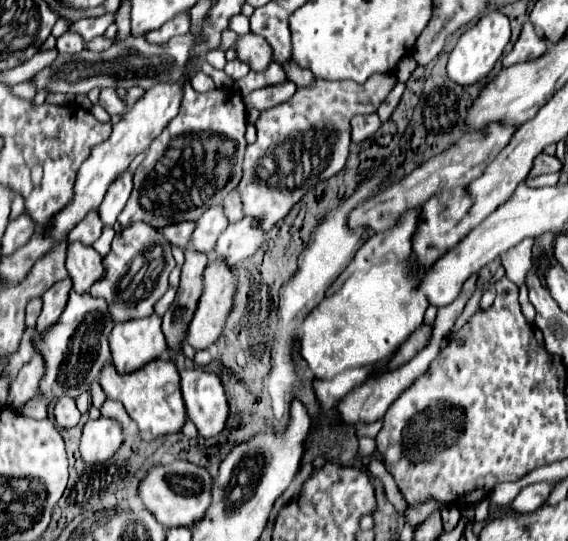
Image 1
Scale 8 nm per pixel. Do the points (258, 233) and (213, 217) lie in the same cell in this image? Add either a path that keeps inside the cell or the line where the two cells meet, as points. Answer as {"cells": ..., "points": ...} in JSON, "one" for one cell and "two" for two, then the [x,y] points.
{"cells":"two","points":[[214,256],[218,238],[231,223]]}

